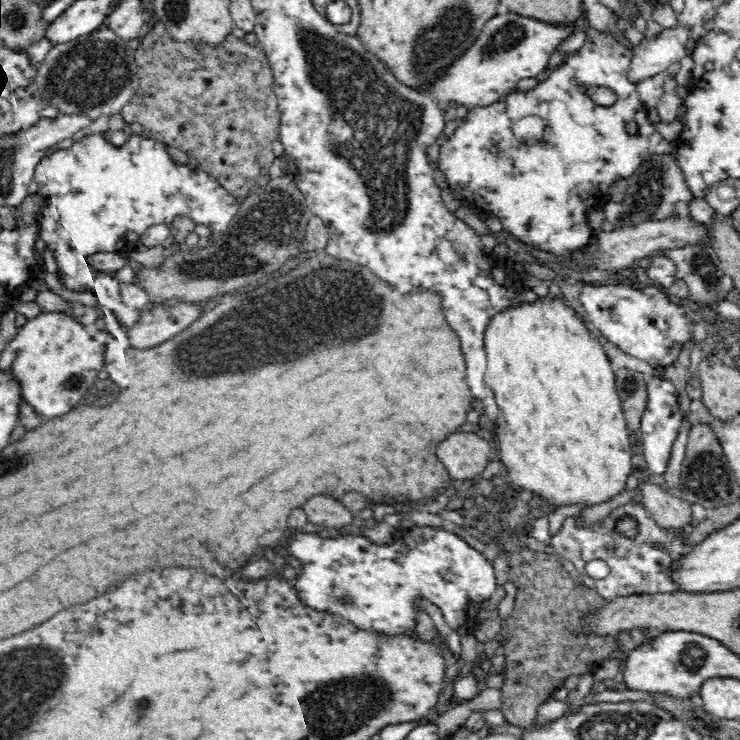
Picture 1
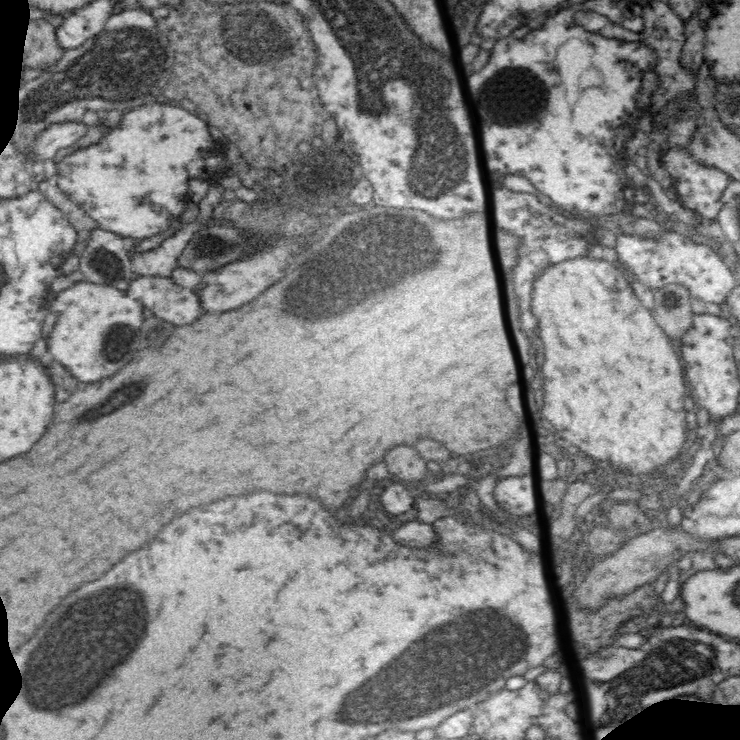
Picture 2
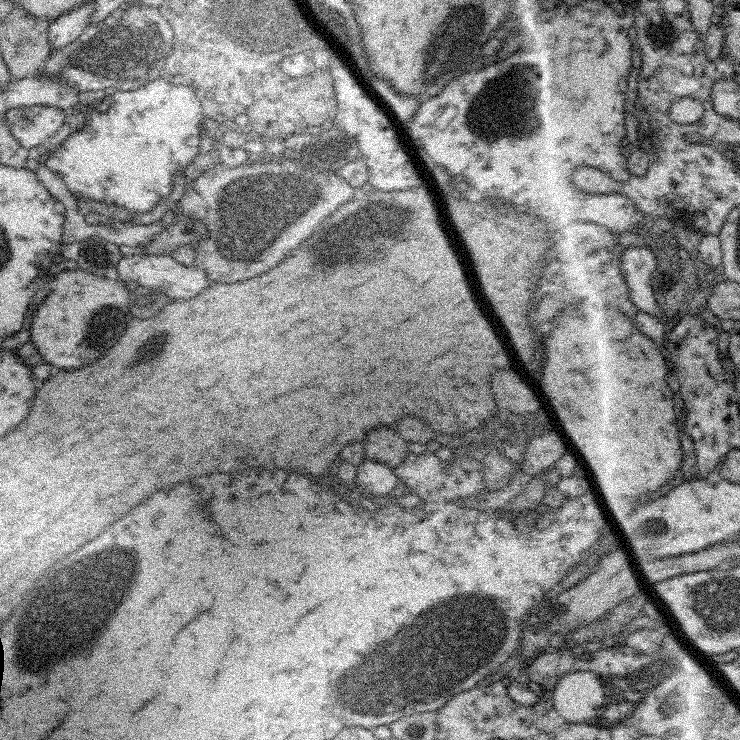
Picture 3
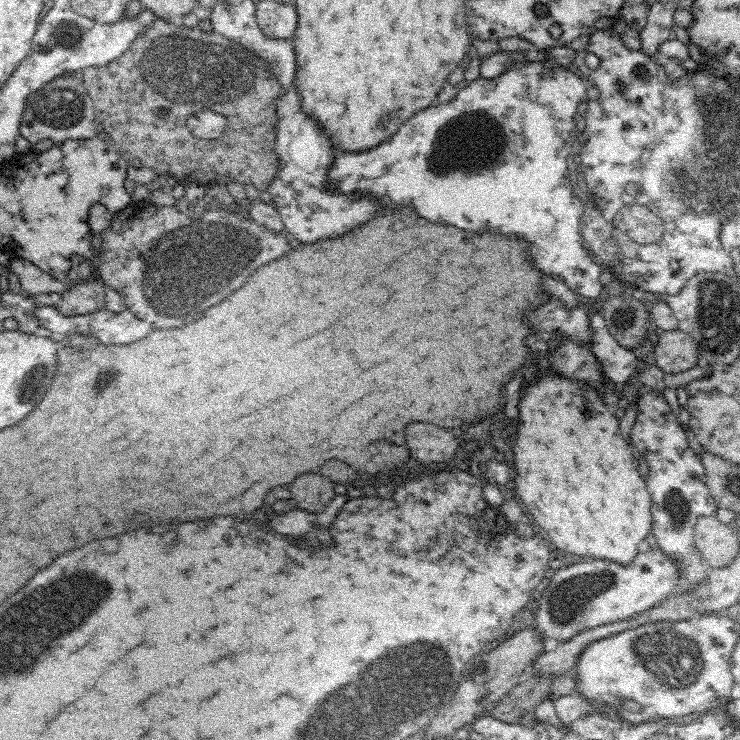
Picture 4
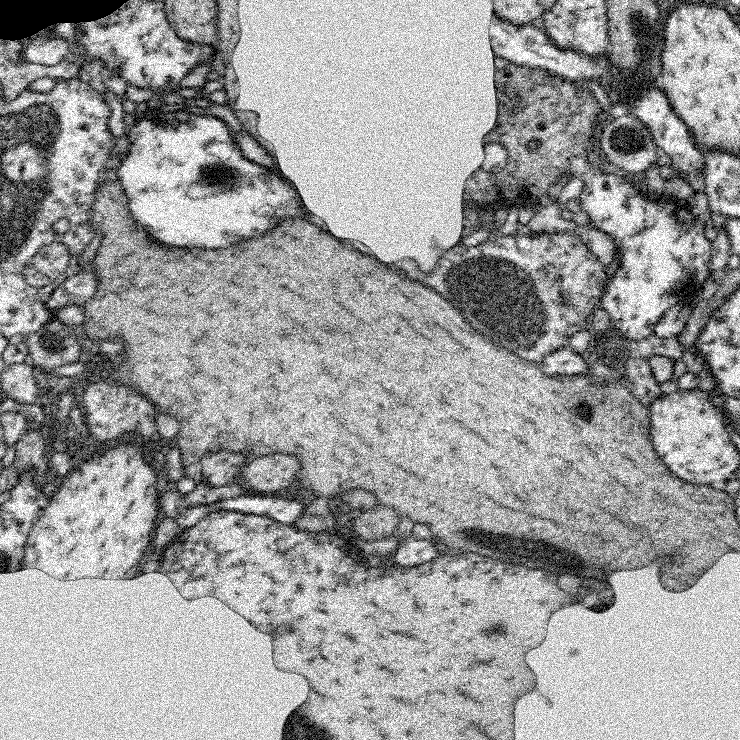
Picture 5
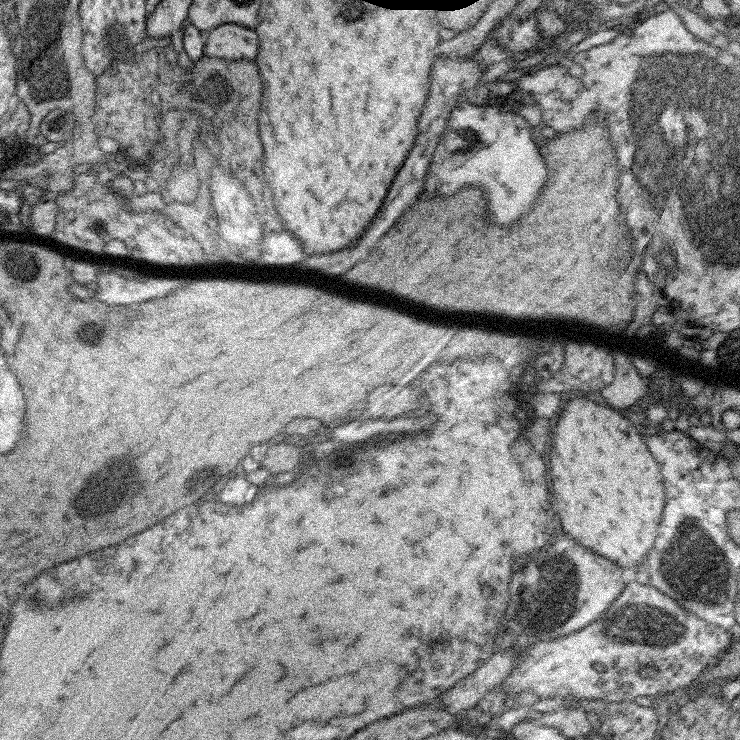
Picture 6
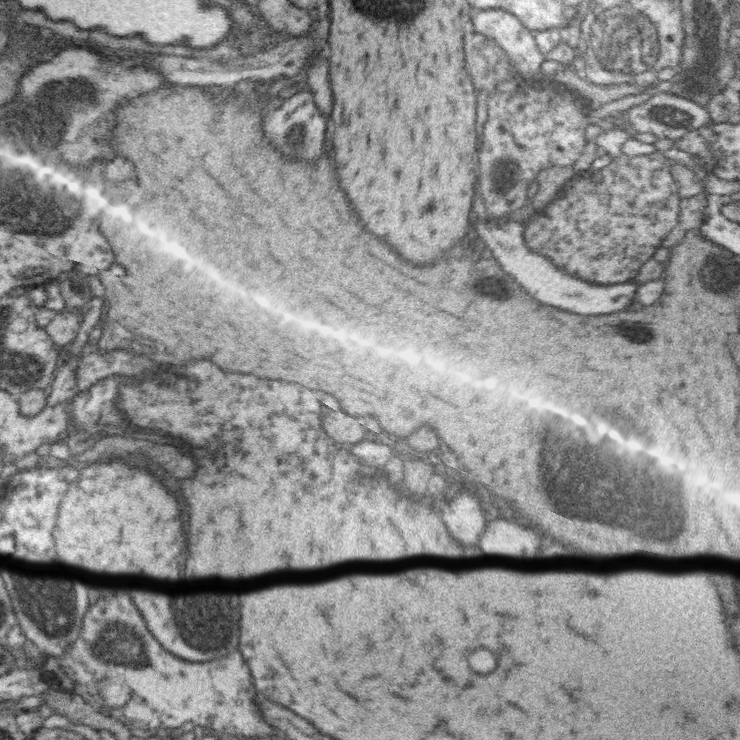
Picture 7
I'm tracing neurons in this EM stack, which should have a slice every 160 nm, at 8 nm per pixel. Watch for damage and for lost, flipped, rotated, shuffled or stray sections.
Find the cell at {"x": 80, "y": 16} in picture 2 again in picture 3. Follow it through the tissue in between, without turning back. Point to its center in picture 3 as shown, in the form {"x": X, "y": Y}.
{"x": 67, "y": 29}

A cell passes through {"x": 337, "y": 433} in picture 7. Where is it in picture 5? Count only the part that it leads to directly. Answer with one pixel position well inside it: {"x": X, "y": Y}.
{"x": 274, "y": 472}

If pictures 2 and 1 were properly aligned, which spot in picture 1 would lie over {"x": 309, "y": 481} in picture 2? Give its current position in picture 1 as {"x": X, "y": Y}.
{"x": 225, "y": 511}

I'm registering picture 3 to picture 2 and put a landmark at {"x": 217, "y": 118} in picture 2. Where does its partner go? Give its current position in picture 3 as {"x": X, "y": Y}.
{"x": 221, "y": 101}

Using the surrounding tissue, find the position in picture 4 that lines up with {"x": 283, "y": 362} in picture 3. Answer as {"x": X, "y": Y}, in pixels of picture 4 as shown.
{"x": 215, "y": 419}

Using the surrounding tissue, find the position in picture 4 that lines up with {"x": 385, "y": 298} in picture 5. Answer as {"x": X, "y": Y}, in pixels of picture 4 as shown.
{"x": 316, "y": 268}

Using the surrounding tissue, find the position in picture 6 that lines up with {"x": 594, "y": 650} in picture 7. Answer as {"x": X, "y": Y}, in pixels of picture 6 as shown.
{"x": 135, "y": 661}

